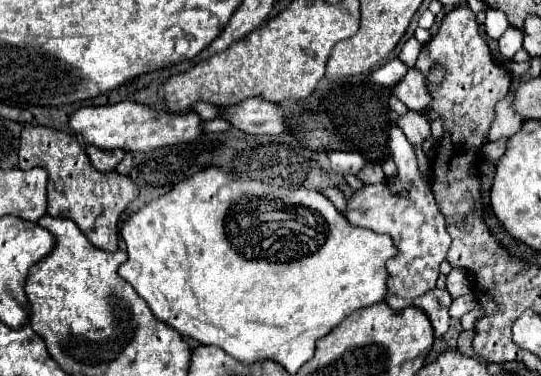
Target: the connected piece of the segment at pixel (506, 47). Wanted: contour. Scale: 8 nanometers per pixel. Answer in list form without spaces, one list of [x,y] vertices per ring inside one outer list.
[[[510,26],[502,37],[500,37],[498,43],[500,43],[500,53],[502,53],[504,57],[512,59],[514,53],[517,53],[517,51],[523,48],[523,33]]]

